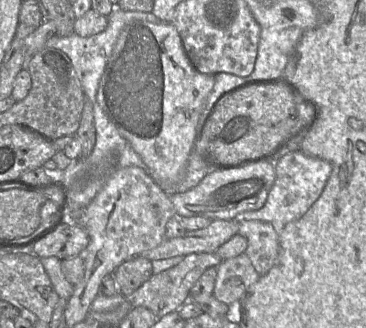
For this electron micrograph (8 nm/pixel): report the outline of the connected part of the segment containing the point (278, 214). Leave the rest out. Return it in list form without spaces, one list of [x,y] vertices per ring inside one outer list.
[[[301,151],[290,152],[282,156],[275,163],[276,177],[272,185],[264,206],[259,210],[242,212],[236,219],[238,221],[258,220],[271,223],[275,228],[281,230],[286,223],[301,218],[314,202],[320,197],[332,171],[332,166],[328,161],[320,158],[308,156]]]

